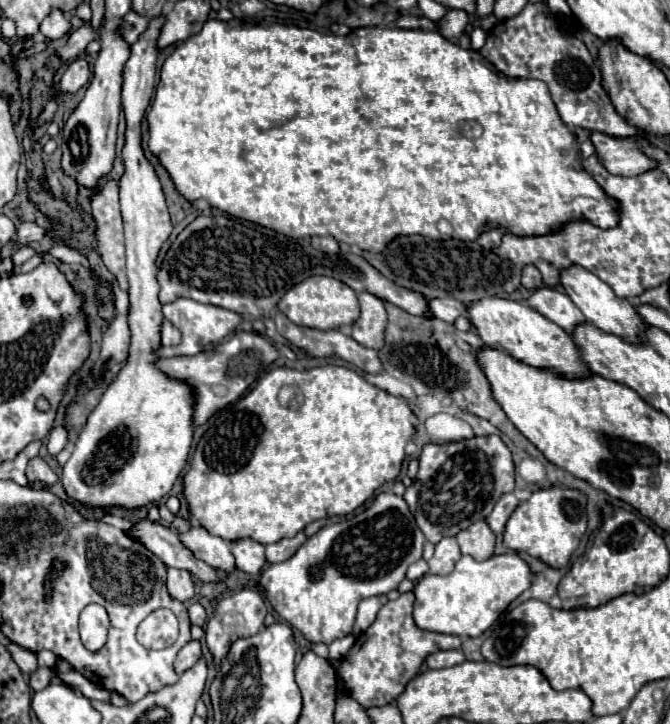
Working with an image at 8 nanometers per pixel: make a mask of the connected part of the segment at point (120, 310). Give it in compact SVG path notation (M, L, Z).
M115 289L115 308L117 314L127 314L129 310L129 297L128 293L121 291L121 289Z

